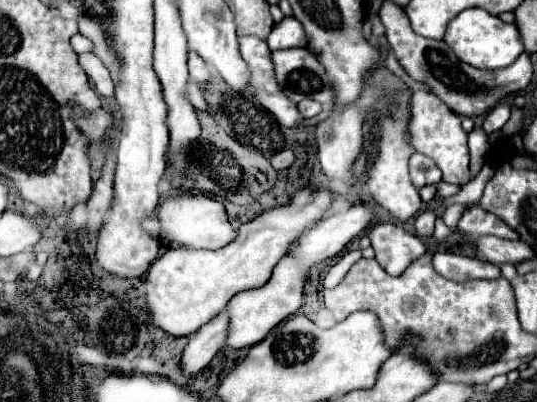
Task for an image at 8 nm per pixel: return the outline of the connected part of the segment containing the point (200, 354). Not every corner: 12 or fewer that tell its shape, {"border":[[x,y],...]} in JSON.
{"border":[[227,314],[191,334],[181,362],[183,376],[201,372],[225,344]]}

